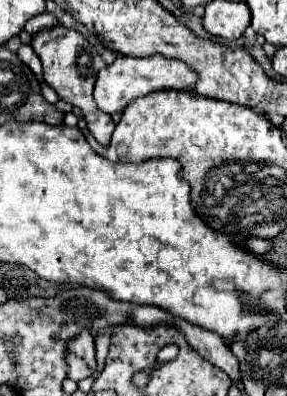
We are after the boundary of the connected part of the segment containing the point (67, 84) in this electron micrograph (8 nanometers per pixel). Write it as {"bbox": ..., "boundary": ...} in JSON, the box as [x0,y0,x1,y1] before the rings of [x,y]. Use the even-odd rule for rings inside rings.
{"bbox":[31,24,115,146],"boundary":[[[59,24],[59,26],[41,28],[39,32],[35,32],[33,40],[31,40],[31,48],[41,58],[43,80],[57,90],[61,100],[69,102],[71,106],[75,106],[83,112],[89,132],[95,136],[97,142],[107,146],[109,138],[115,130],[115,124],[113,124],[111,116],[101,112],[97,108],[95,100],[93,100],[93,84],[95,84],[95,78],[97,78],[97,70],[107,66],[105,60],[101,58],[101,54],[95,50],[95,46],[81,32],[65,28],[65,26]]]}

